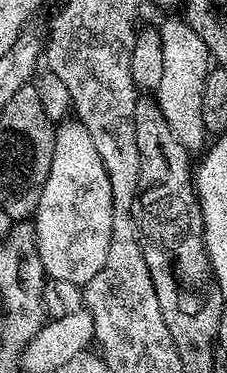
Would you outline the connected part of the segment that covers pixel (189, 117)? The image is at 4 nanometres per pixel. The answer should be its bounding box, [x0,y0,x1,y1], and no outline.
[155,19,211,154]

